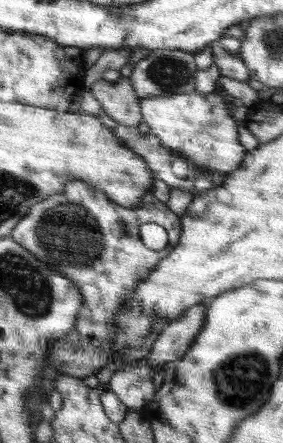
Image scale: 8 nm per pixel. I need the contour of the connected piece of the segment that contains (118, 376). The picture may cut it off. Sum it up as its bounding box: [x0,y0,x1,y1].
[104,358,154,410]

